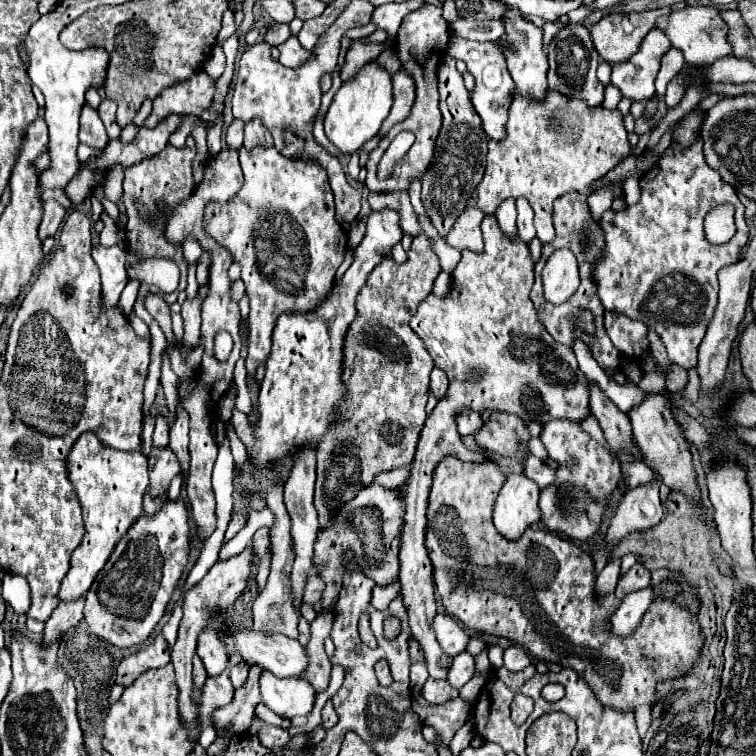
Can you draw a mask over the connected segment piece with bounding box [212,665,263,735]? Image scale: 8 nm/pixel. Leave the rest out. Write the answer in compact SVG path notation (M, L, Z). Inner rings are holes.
M258 665L250 666L246 683L236 689L234 699L212 713L218 733L222 733L222 729L234 729L234 733L240 735L248 729L254 717L254 707L260 703L259 677L262 669Z

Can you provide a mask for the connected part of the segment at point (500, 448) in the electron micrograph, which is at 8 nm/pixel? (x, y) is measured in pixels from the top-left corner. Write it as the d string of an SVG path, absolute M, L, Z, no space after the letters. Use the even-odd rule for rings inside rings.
M506 413L506 419L486 421L474 433L474 439L484 449L490 449L504 457L522 461L522 453L528 453L530 435L520 417Z

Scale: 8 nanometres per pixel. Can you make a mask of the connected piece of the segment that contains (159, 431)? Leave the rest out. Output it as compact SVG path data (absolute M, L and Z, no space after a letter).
M156 415L156 431L154 431L154 445L162 447L168 443L168 433L170 433L170 421L164 415Z

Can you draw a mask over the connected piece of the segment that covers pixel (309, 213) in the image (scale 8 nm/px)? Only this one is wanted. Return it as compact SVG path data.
M258 147L240 151L240 165L244 171L244 185L238 195L228 203L208 203L204 209L204 231L226 247L234 261L242 267L242 281L250 301L250 343L246 369L248 377L256 375L260 363L270 355L272 331L278 315L282 313L310 313L326 301L334 287L334 275L344 261L348 235L336 221L334 195L328 175L320 165L306 163L304 159L284 157L276 147Z

